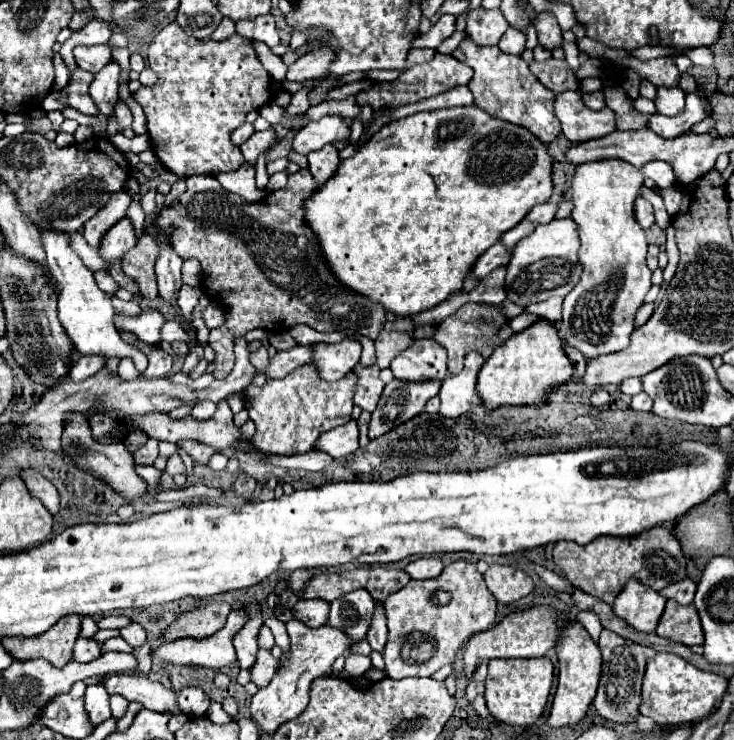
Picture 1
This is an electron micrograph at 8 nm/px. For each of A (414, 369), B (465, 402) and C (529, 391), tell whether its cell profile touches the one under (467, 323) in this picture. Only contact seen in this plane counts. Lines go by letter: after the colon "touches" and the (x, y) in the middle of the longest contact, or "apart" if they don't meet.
A: touches (446, 352)
B: touches (464, 358)
C: touches (498, 345)

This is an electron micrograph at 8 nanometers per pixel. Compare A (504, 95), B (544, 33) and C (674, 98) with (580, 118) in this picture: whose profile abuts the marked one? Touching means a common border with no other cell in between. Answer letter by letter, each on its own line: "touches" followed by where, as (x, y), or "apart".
A: touches (556, 114)
B: apart
C: apart

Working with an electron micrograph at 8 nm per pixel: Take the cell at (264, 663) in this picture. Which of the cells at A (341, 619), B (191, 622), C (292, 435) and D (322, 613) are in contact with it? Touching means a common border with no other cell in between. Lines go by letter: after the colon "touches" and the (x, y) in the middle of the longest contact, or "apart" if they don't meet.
A: apart
B: apart
C: apart
D: apart

